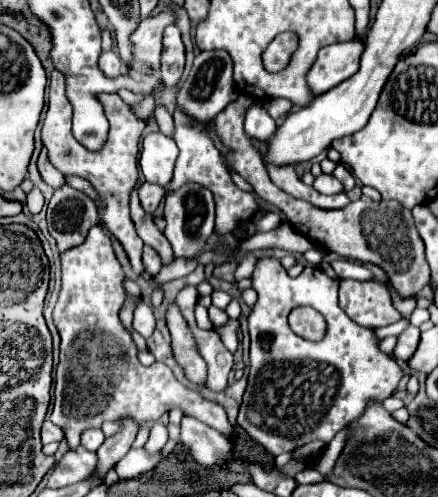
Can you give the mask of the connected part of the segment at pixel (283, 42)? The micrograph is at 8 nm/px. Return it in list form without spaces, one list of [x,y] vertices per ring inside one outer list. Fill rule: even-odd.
[[[284,32],[284,34],[278,34],[272,42],[270,42],[270,46],[266,48],[266,52],[264,52],[264,68],[268,70],[268,72],[278,72],[278,70],[282,70],[286,64],[288,64],[288,60],[290,60],[290,56],[292,56],[292,52],[296,50],[296,46],[298,46],[298,42],[296,42],[296,36],[294,34],[290,34],[290,32]]]

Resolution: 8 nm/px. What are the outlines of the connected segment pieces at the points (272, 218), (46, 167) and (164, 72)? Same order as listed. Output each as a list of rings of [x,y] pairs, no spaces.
[[[268,212],[255,223],[258,232],[268,232],[275,229],[281,222],[280,215],[276,212]]]
[[[40,152],[40,158],[38,158],[38,170],[40,170],[42,180],[44,180],[48,186],[52,186],[52,188],[60,188],[62,184],[66,184],[66,182],[64,182],[64,176],[62,176],[62,174],[48,162],[46,152]]]
[[[178,26],[164,30],[164,50],[160,58],[160,78],[164,86],[176,86],[184,72],[184,44]]]

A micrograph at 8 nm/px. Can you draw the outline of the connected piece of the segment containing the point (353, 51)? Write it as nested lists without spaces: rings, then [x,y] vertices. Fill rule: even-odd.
[[[354,38],[340,44],[324,46],[318,52],[314,66],[308,72],[308,84],[314,96],[328,92],[336,84],[344,82],[358,72],[360,54],[364,52],[364,40]]]

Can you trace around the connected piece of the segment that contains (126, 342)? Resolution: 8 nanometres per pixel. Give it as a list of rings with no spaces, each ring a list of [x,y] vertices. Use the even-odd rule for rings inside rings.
[[[92,226],[84,244],[62,252],[60,258],[62,290],[54,308],[54,324],[60,332],[62,346],[56,370],[56,402],[50,420],[62,426],[68,446],[76,448],[80,444],[80,434],[90,426],[100,428],[104,420],[130,416],[138,424],[154,422],[172,408],[180,408],[184,416],[198,418],[232,440],[234,426],[228,422],[226,410],[220,404],[206,400],[198,390],[186,388],[166,364],[140,364],[132,334],[120,320],[120,310],[126,302],[124,272],[104,228]],[[108,370],[122,370],[120,378],[116,378],[116,374],[108,378]]]

